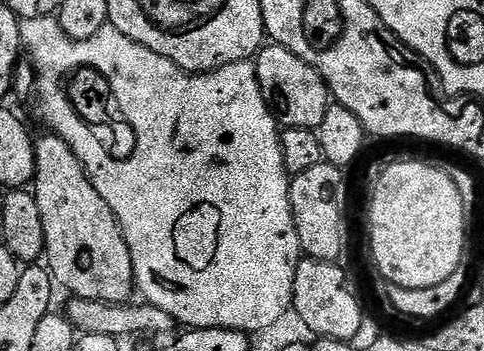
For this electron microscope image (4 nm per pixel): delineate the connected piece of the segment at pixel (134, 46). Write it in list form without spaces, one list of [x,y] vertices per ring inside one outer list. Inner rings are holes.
[[[57,16],[48,17],[24,17],[20,21],[22,27],[22,44],[25,52],[30,53],[28,58],[29,64],[32,66],[36,74],[36,98],[38,97],[38,105],[42,108],[42,117],[46,120],[46,129],[53,131],[60,139],[64,139],[64,143],[68,143],[68,147],[72,147],[72,151],[76,155],[76,159],[80,159],[80,163],[84,167],[84,171],[88,175],[88,179],[92,183],[92,187],[96,187],[96,191],[100,191],[100,199],[104,199],[104,203],[108,203],[108,207],[112,207],[112,211],[116,215],[118,225],[122,229],[124,239],[128,243],[128,251],[132,255],[132,267],[134,268],[134,283],[139,294],[143,293],[145,304],[160,307],[160,311],[168,311],[168,315],[172,315],[172,319],[186,329],[231,329],[232,331],[240,331],[247,335],[255,335],[264,331],[266,327],[272,326],[272,323],[283,315],[284,312],[292,308],[294,303],[294,280],[296,279],[296,267],[299,261],[303,260],[302,244],[298,238],[296,231],[296,223],[292,215],[292,207],[290,206],[290,179],[291,176],[286,172],[284,167],[284,155],[282,154],[282,135],[278,118],[274,116],[274,111],[268,107],[268,103],[264,99],[264,95],[260,91],[260,79],[256,79],[256,67],[253,60],[241,61],[240,63],[232,63],[228,67],[220,67],[213,73],[183,73],[181,69],[177,69],[175,65],[168,59],[164,59],[160,55],[156,55],[152,51],[148,51],[148,47],[144,47],[140,43],[136,43],[132,39],[128,39],[128,35],[124,35],[120,31],[116,31],[114,26],[107,23],[103,29],[96,31],[96,35],[92,35],[92,39],[84,39],[77,41],[72,39],[64,31],[64,27],[60,27]]]

